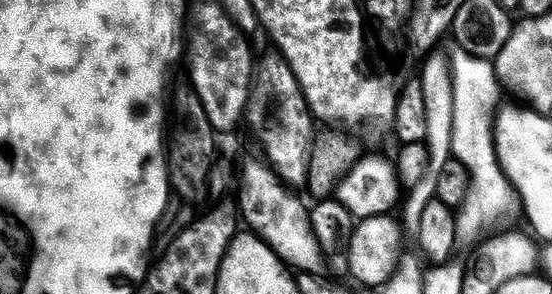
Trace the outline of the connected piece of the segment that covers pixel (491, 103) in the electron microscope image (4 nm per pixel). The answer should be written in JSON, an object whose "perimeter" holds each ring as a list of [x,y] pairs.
{"perimeter":[[[454,51],[451,67],[454,102],[452,155],[467,166],[471,181],[469,198],[456,213],[457,218],[455,216],[456,247],[473,250],[494,231],[492,220],[504,214],[505,204],[515,200],[515,189],[497,160],[495,143],[495,117],[502,103],[503,89],[497,82],[494,65],[470,52]]]}

